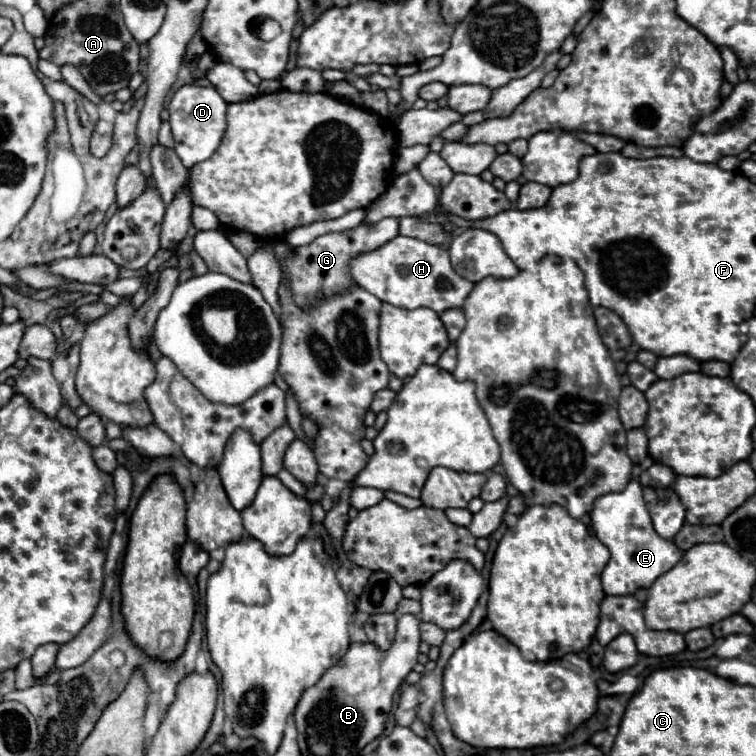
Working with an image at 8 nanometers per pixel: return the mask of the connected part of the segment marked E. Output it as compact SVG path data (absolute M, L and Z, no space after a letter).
M629 481L621 493L601 495L593 505L593 533L611 553L611 559L601 573L605 595L631 595L641 587L651 587L661 573L667 573L683 557L683 551L673 541L663 539L653 529L641 491L643 489L637 481Z

